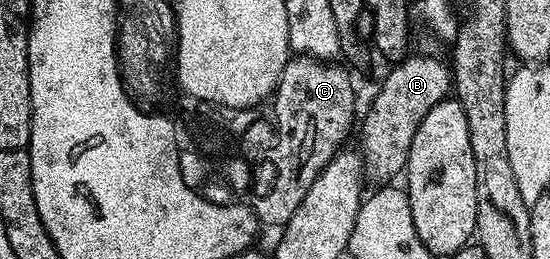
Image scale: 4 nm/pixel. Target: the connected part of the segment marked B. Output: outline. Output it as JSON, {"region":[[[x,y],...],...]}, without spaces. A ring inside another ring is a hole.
{"region":[[[406,55],[405,59],[398,60],[392,65],[393,68],[385,76],[385,81],[381,84],[381,89],[377,92],[377,97],[373,100],[373,105],[369,108],[369,113],[365,116],[365,121],[360,121],[361,144],[359,151],[363,157],[365,165],[365,176],[368,179],[381,180],[377,182],[389,182],[392,176],[400,177],[405,170],[405,163],[409,160],[411,142],[415,142],[415,130],[423,118],[441,100],[446,99],[451,92],[451,68],[448,63],[436,60],[433,56],[413,56]]]}

